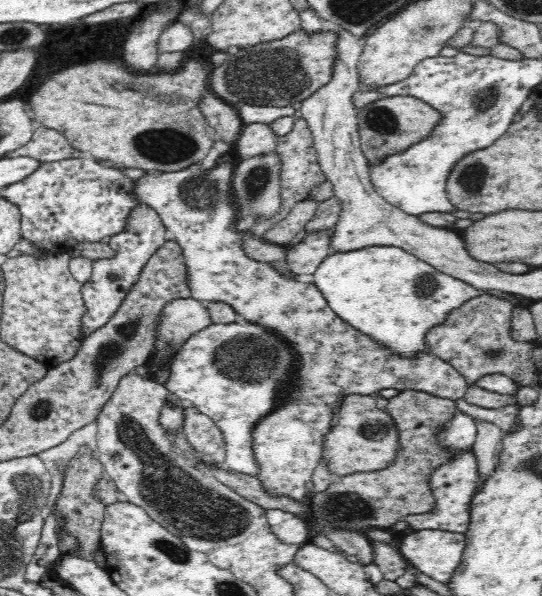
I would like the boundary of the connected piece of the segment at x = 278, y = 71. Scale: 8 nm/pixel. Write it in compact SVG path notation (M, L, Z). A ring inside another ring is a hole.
M300 29L282 39L241 48L242 51L238 51L236 57L230 57L228 61L225 60L220 67L216 67L212 71L212 77L210 77L210 85L214 89L212 93L233 107L240 104L256 107L279 107L292 106L296 102L302 102L332 80L334 62L337 59L338 34L336 32L330 30L310 34L310 32Z

